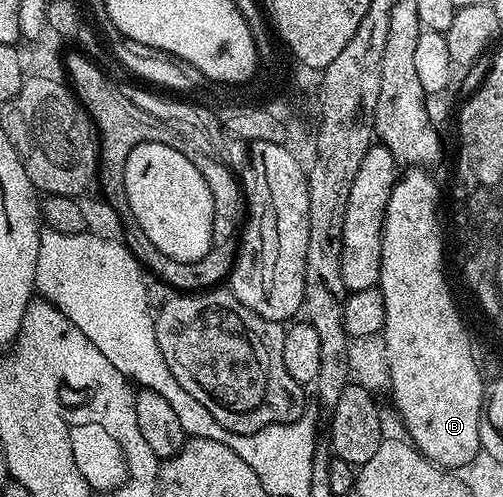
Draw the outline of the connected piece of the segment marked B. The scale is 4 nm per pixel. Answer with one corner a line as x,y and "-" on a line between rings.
410,167
406,172
409,173
398,179
387,202
381,235
381,269
377,279
385,307
383,335
391,374
389,392
412,447
418,448
422,456
438,468
458,470
471,463
481,451
479,418
486,383
476,369
477,356
469,341
469,332
449,293
447,244
443,239
443,224
441,228
437,221
437,184
425,173
428,171
420,167

